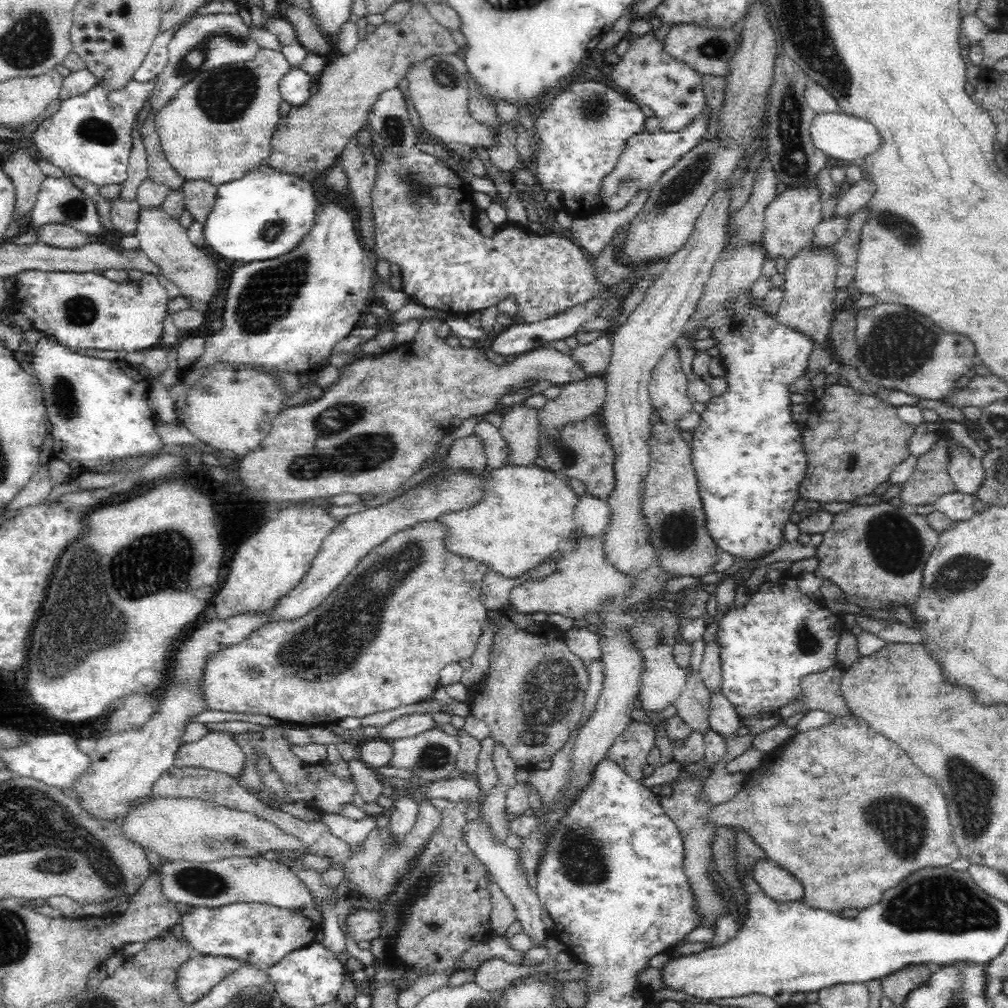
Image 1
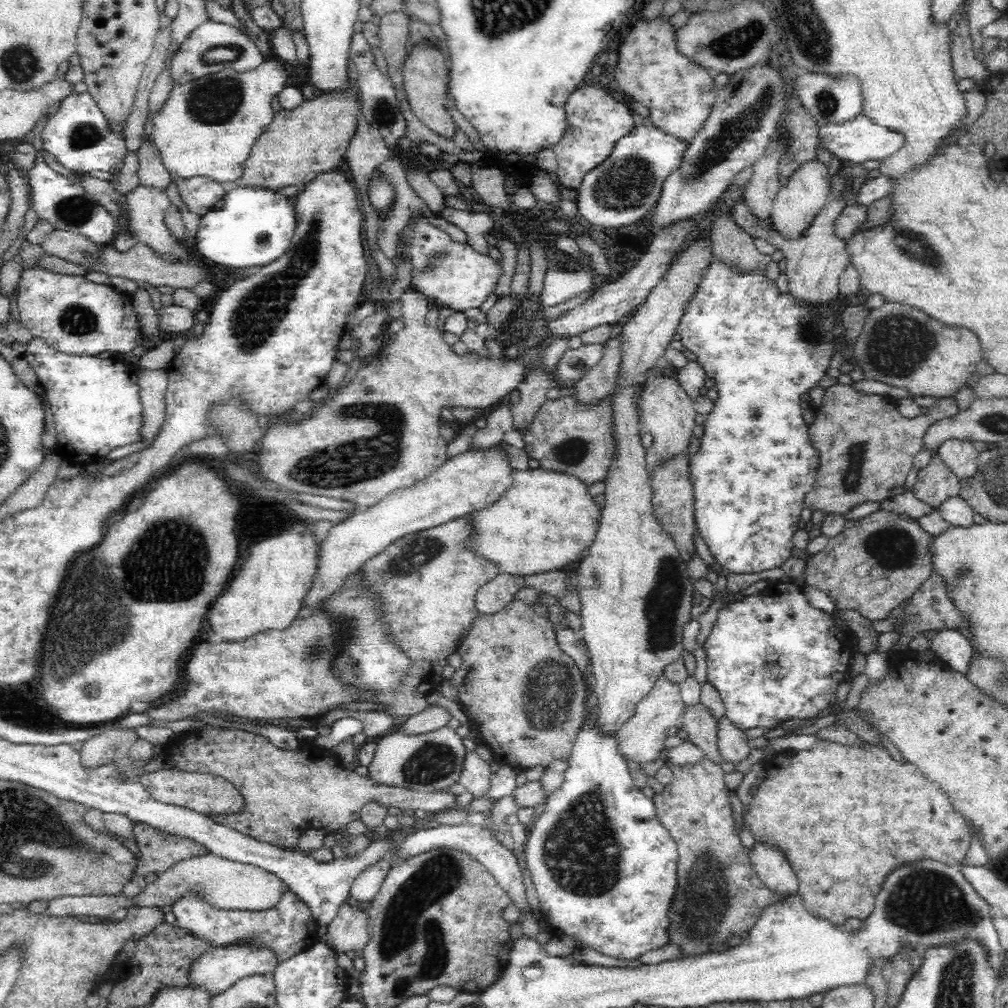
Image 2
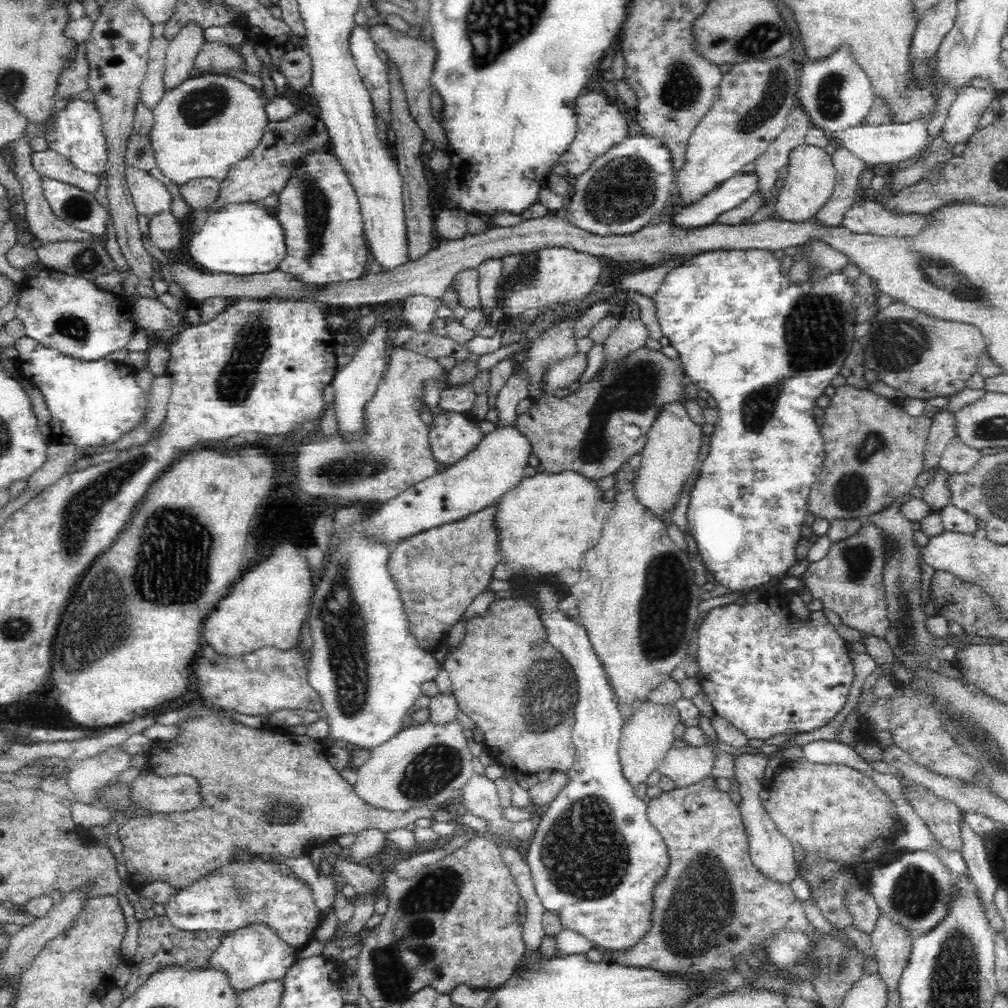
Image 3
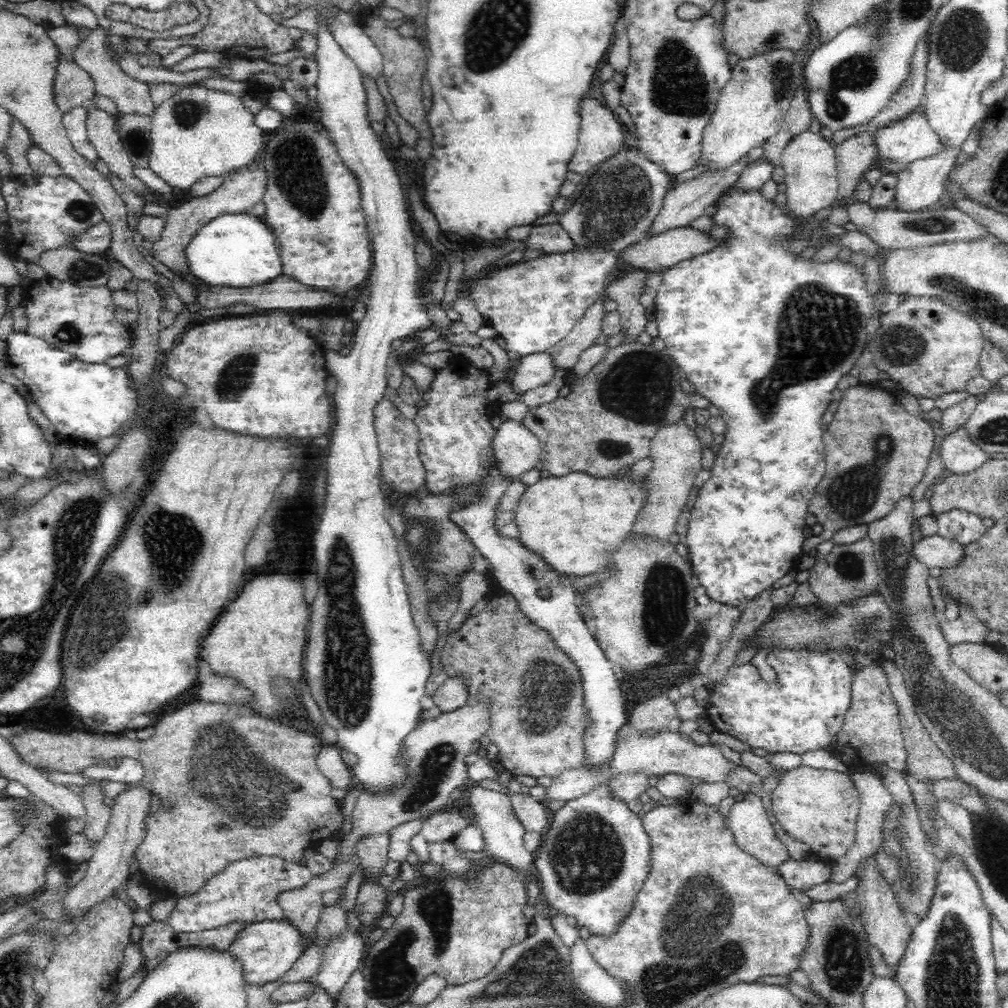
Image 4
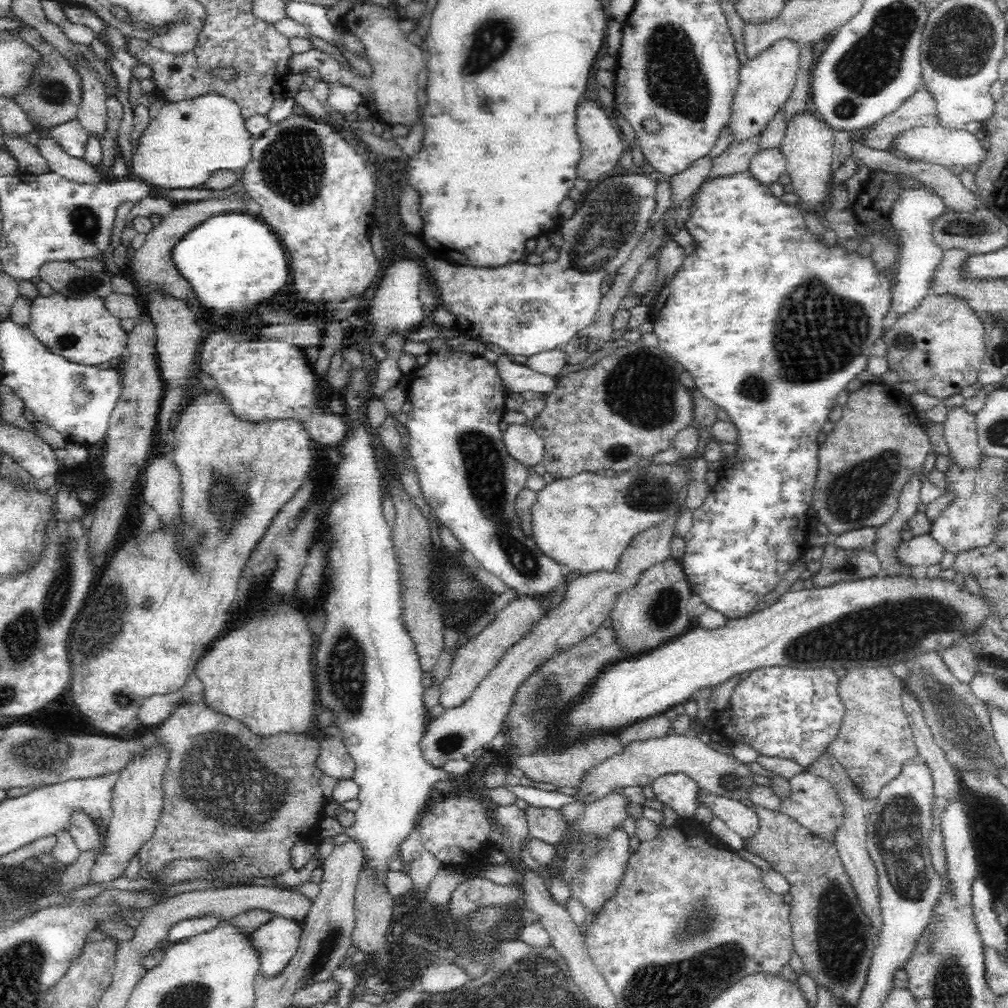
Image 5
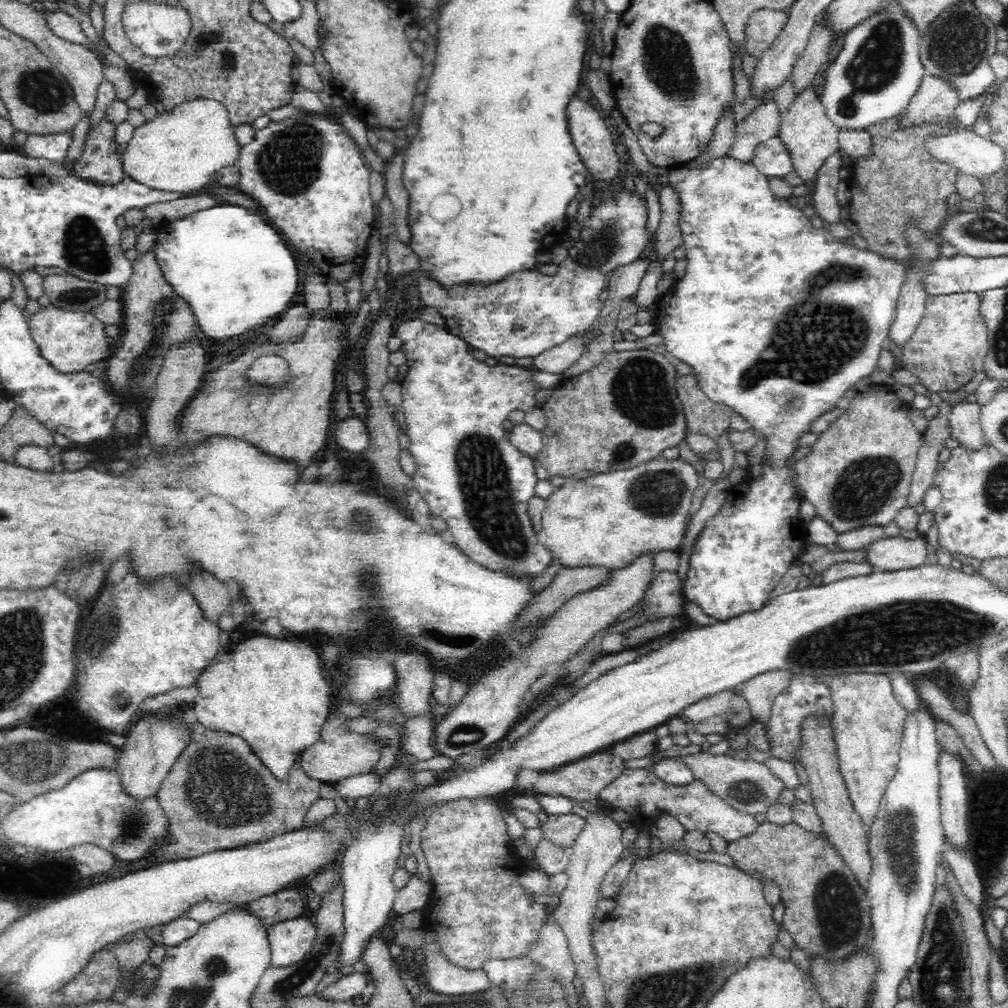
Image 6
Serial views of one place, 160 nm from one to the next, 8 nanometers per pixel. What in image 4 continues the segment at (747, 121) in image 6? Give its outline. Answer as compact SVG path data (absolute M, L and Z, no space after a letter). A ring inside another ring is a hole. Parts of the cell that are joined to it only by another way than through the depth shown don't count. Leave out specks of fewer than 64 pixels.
M749 156L743 157L738 163L727 168L715 170L715 172L704 172L693 180L684 182L670 190L665 195L663 205L656 215L649 229L648 237L655 237L666 231L688 227L696 218L709 213L718 198L728 191L734 184L738 183L743 170L749 165ZM603 301L594 303L564 340L546 350L558 369L571 371L580 354L595 344L596 339L603 333L602 320L606 313Z

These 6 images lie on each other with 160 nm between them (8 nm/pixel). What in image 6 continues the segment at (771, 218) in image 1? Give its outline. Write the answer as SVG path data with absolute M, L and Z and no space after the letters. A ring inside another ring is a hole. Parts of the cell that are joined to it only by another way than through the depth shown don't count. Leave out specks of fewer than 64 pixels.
M811 83L805 90L798 92L786 112L781 114L779 127L778 137L790 153L790 159L794 165L793 171L804 182L816 177L816 172L822 167L826 158L839 150L837 140L839 129L826 115L826 110L821 103L821 95L816 90L815 85Z

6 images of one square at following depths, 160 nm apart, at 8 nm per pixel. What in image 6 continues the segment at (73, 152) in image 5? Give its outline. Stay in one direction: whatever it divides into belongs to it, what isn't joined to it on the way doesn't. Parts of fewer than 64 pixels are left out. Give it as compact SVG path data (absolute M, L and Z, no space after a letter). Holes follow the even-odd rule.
M71 133L34 134L28 135L28 139L20 147L26 158L64 162L70 142Z

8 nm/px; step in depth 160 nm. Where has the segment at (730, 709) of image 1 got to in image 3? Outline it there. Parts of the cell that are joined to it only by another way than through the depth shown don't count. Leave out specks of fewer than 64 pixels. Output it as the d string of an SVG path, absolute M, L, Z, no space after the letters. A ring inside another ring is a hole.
M744 754L735 758L734 774L738 782L738 794L741 796L738 809L740 809L740 816L744 823L747 851L758 871L770 881L790 883L797 875L792 843L776 828L774 821L763 808L764 793L761 784L766 764L768 764L768 756L762 754Z

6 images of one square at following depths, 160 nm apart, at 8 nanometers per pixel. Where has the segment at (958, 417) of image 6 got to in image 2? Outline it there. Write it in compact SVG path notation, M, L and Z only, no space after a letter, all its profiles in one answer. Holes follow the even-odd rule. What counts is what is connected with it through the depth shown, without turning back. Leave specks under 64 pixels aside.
M950 439L936 448L944 464L959 478L970 478L977 468L979 451L970 441Z

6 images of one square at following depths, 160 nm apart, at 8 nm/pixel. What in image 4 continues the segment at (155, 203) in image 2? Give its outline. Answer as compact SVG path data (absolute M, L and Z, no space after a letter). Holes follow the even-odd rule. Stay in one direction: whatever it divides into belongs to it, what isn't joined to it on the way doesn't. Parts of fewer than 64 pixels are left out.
M86 104L87 110L87 133L90 143L96 150L97 157L100 157L110 171L117 174L120 179L130 186L136 196L152 202L154 194L142 182L139 182L132 173L134 167L130 157L127 156L123 143L116 130L114 117L102 111L96 104Z

